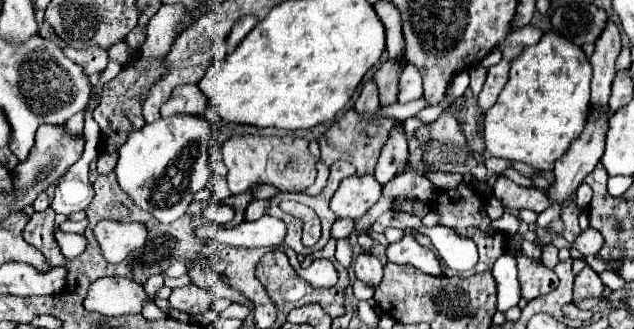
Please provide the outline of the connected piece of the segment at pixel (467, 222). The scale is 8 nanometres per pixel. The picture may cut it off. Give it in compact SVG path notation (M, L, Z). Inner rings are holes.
M458 185L456 189L450 189L450 191L442 191L438 201L436 201L436 211L440 213L442 217L442 225L448 225L452 229L456 229L458 233L466 235L466 237L472 237L478 245L478 251L480 251L480 261L478 265L472 269L472 273L482 273L482 271L488 271L492 269L494 261L498 259L498 255L502 255L506 251L506 239L502 237L502 233L496 233L492 227L490 227L490 219L486 215L486 205L484 201L480 201L476 197L476 193L472 193L472 189L468 185Z

